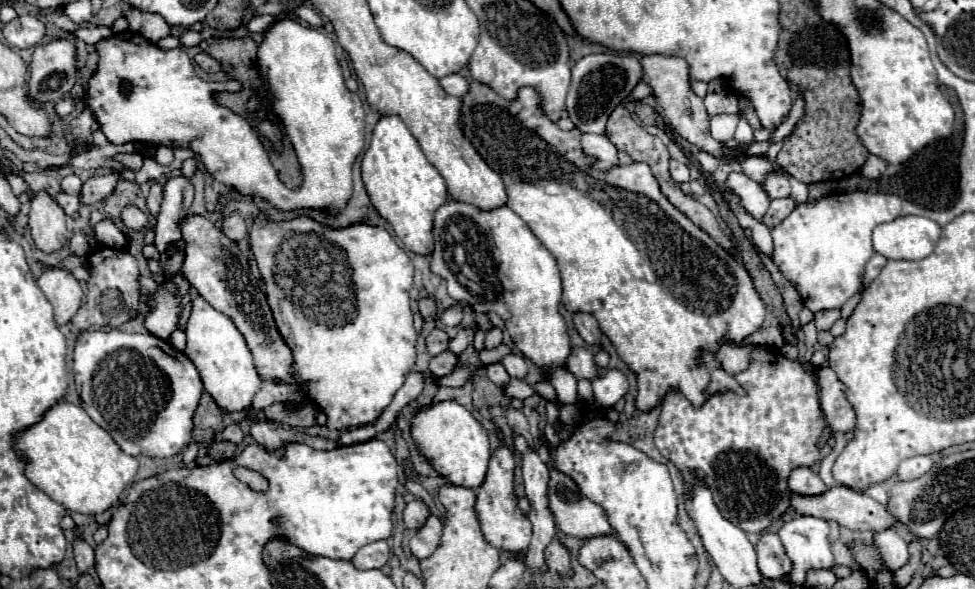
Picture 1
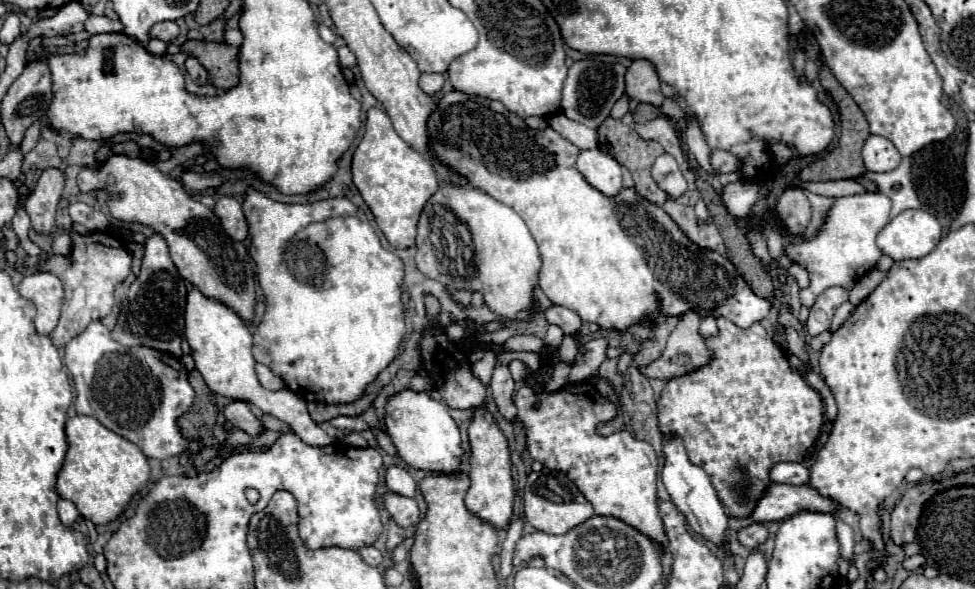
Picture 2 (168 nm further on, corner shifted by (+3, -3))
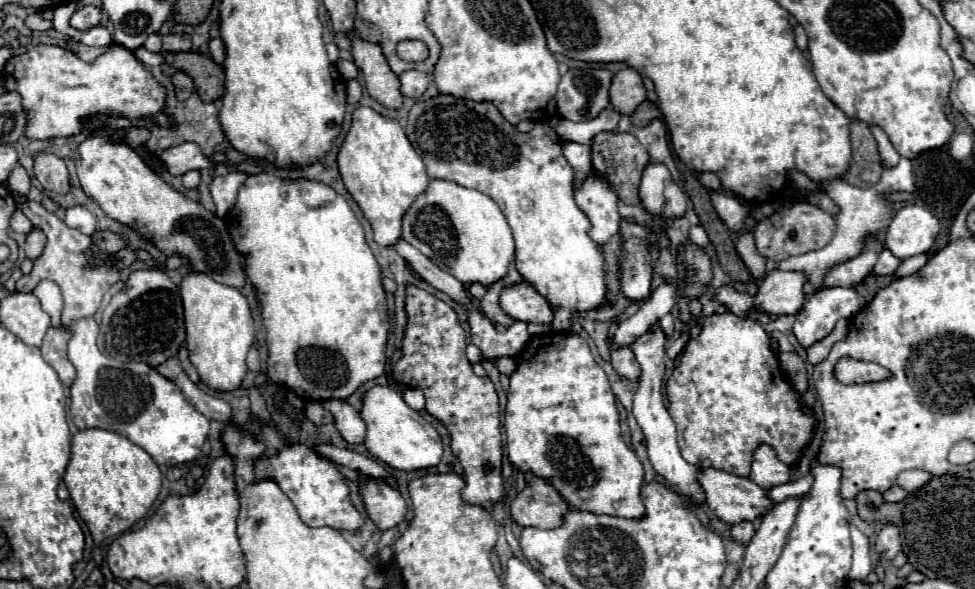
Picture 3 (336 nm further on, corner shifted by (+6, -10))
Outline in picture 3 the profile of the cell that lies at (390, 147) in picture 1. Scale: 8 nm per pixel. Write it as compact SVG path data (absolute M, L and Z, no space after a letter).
M358 108L352 114L352 128L338 154L338 168L346 190L356 200L374 230L378 246L394 246L402 236L402 218L412 200L428 186L424 162L416 156L410 140L396 120L386 120L372 108Z

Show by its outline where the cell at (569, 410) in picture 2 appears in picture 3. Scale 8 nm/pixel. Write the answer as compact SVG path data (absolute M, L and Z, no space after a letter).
M564 334L562 342L558 344L544 344L540 346L540 350L524 350L522 358L526 362L520 362L520 366L516 368L516 372L510 376L510 390L508 390L508 406L506 406L506 414L504 414L504 426L506 426L506 440L508 440L508 456L510 462L520 468L520 470L530 470L536 476L548 480L562 496L564 500L574 508L574 510L586 510L592 514L608 514L608 516L620 516L620 518L644 518L644 504L640 500L640 488L644 486L644 468L640 458L636 456L636 452L632 452L622 436L620 436L620 422L618 422L618 410L616 410L616 402L614 402L614 394L610 390L608 378L604 374L604 370L594 362L592 352L586 344L584 338L576 336L576 334Z

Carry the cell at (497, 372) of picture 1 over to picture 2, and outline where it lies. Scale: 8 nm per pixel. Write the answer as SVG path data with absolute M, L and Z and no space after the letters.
M495 365L495 373L491 377L491 391L493 399L499 407L499 411L509 419L515 421L515 407L513 407L513 377L509 373L509 367Z

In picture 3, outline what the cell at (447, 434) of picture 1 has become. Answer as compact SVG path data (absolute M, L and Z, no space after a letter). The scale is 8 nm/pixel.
M374 386L372 390L366 392L364 408L360 414L368 426L364 444L370 450L370 454L380 462L388 464L390 468L406 470L406 472L426 470L440 464L444 444L438 430L428 420L424 420L420 412L412 410L404 402L400 392L384 386Z

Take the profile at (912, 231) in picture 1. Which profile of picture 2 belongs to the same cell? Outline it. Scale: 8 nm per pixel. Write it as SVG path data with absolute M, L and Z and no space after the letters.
M905 209L889 221L879 233L879 249L895 261L925 257L935 249L941 237L941 225L935 215L923 209Z

